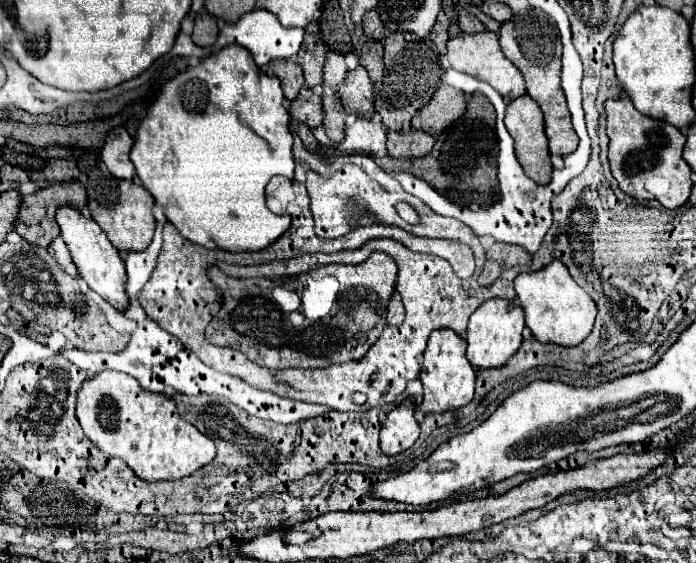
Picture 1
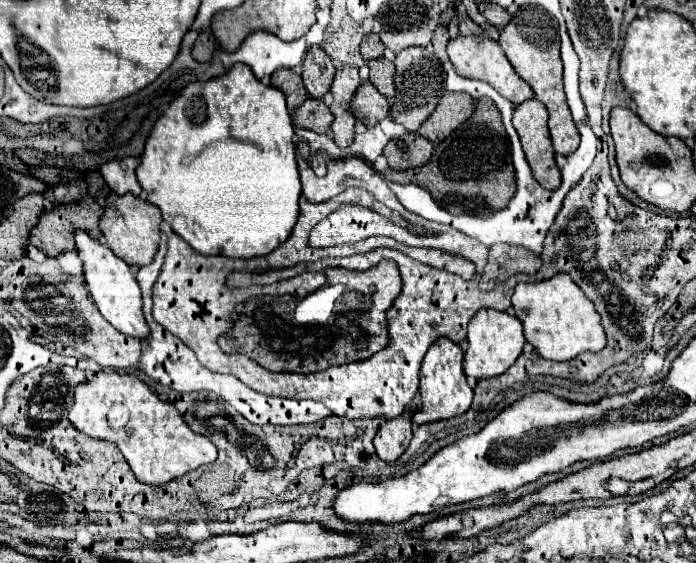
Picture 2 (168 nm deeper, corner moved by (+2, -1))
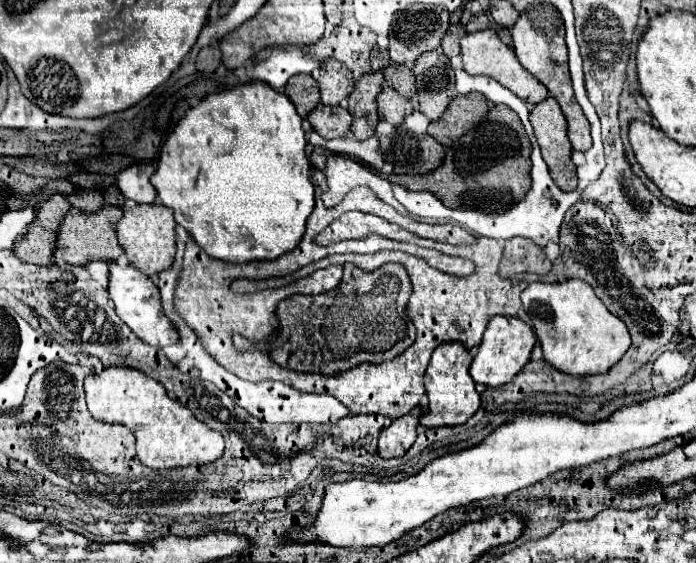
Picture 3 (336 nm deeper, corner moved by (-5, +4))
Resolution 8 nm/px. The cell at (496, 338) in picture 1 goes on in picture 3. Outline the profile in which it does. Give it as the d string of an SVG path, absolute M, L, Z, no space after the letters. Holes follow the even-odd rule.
M495 315L495 319L491 319L491 323L487 323L487 331L483 333L479 351L469 369L473 381L483 383L487 387L501 387L501 385L509 383L521 371L521 367L529 361L535 343L537 343L537 339L535 339L535 333L531 331L529 323L521 321L519 317Z

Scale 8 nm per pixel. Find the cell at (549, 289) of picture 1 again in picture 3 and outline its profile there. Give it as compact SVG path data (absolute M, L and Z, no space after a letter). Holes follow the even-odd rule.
M579 279L563 283L529 283L521 293L523 309L543 347L543 357L559 371L571 375L605 373L629 349L631 337L623 321L607 311L593 289Z

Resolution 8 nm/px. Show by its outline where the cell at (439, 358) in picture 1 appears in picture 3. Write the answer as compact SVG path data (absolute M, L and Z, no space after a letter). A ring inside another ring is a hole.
M441 343L429 361L425 371L425 391L429 397L429 409L419 417L423 427L441 427L441 425L459 425L465 423L481 405L479 393L475 389L475 381L469 375L471 353L463 347L463 343Z

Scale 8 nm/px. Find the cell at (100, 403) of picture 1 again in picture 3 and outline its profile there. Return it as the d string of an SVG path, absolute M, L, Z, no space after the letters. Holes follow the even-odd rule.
M115 365L85 379L87 409L101 423L119 423L133 431L137 455L145 467L173 469L213 463L223 455L223 435L195 419L191 409L171 399L165 387L133 367Z

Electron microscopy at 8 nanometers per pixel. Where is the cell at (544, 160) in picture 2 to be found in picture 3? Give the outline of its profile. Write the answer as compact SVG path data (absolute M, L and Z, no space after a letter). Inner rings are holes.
M553 97L543 99L531 109L531 125L541 147L541 155L549 167L555 185L563 191L577 187L575 165L571 161L571 143L567 139L567 121Z

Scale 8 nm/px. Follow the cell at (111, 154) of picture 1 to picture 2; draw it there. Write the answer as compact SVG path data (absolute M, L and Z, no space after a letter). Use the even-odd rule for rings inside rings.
M122 158L122 160L110 160L104 166L100 166L100 174L104 182L110 186L110 190L118 196L134 194L140 196L142 188L136 180L136 168L140 160L138 158Z

